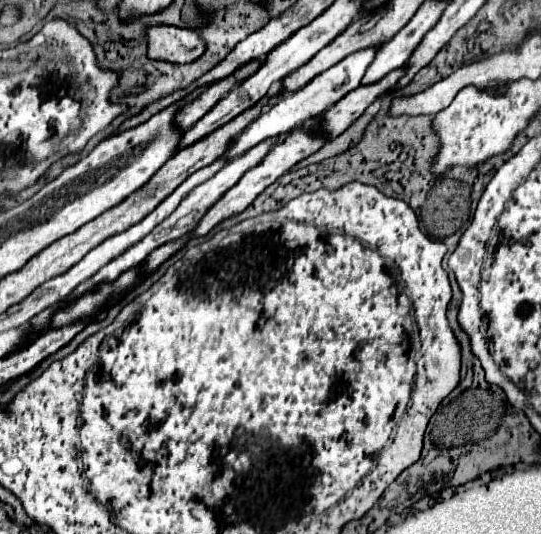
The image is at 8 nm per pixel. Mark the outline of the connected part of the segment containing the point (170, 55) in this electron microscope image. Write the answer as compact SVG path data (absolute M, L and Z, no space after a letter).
M157 25L147 29L149 59L165 59L169 63L191 63L203 55L207 43L189 29Z

